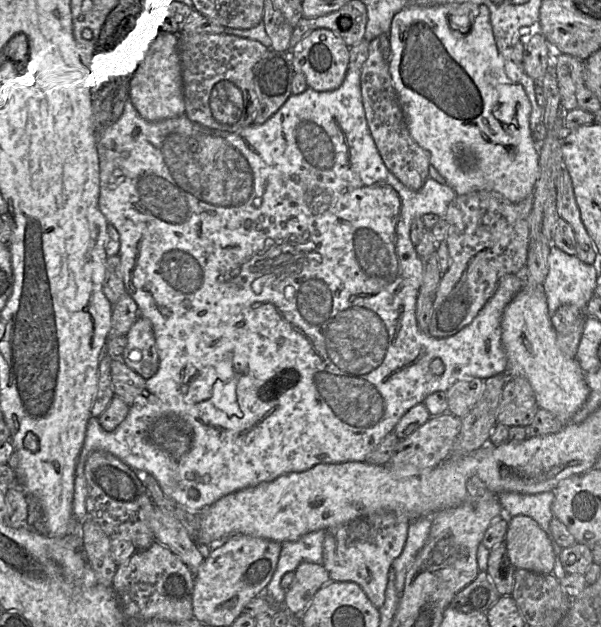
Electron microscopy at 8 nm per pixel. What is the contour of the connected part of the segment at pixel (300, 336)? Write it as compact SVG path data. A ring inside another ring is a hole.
M349 67L342 85L336 90L316 91L307 87L306 90L300 94L290 95L285 103L263 124L252 124L236 132L226 132L205 127L190 120L186 114L159 121L148 121L140 116L128 97L125 101L124 109L119 119L111 122L102 134L98 134L97 152L100 169L99 209L107 221L113 224L119 233L120 250L118 255L121 259L125 289L138 305L139 316L147 318L153 326L159 354L159 368L153 377L146 380L143 392L135 398L133 404L130 405L126 418L115 430L111 432L105 431L99 422L99 418L91 416L89 419L84 443L75 470L73 514L79 523L87 518L87 481L84 469L88 456L94 451L108 452L119 458L137 472L152 475L157 480L162 492L167 498L174 500L180 506L192 513L200 513L202 510L230 493L248 487L254 487L263 482L272 481L286 473L305 471L315 465L324 463L343 463L348 461L364 462L367 456L378 446L381 440L387 434L393 432L394 427L401 417L413 406L422 403L428 395L437 391L446 392L457 381L470 380L473 378L485 380L498 374L507 374L507 357L501 338L501 318L507 305L524 286L524 277L522 275L507 274L503 276L498 283L495 293L473 321L453 336L447 338L434 338L428 333L421 331L417 325L415 312L417 296L422 284L422 262L416 253L415 245L413 245L410 240L411 224L414 219L429 213L437 215L440 219L444 219L448 206L457 197L457 195L448 185L439 184L431 178L427 179L421 189L417 191L410 190L404 186L385 166L371 135L365 115L361 93L361 69L358 69L357 67ZM435 358L440 359L444 364L444 372L439 376L432 374L430 371L430 363ZM158 423L160 426L158 430L155 431L155 434L163 434L156 438L160 441L160 444L154 443L149 439L150 431ZM188 441L190 442L189 448L183 454L180 454L180 452L171 453L167 449L161 447L162 443L174 443L175 448L181 449ZM190 488L194 488L198 491L199 494L197 498L192 499L188 496L188 489Z

